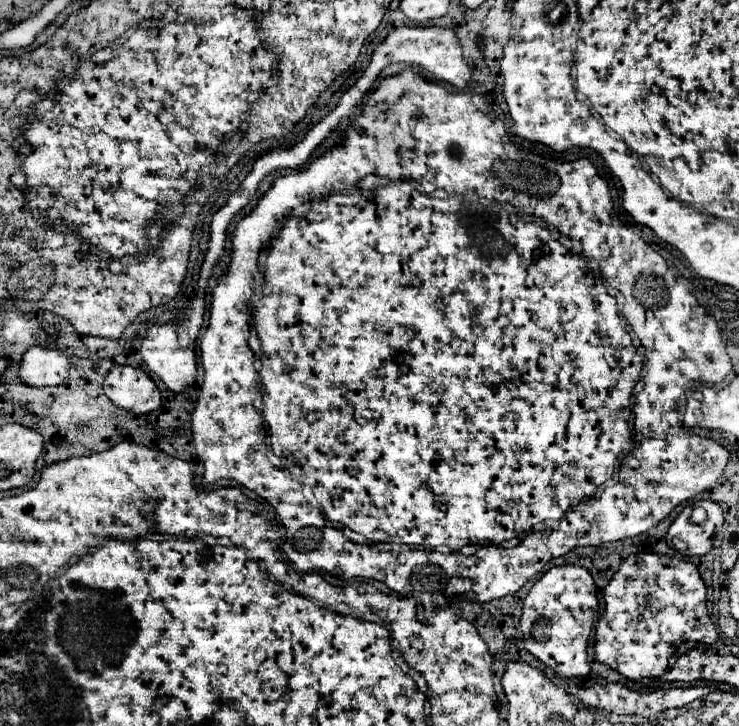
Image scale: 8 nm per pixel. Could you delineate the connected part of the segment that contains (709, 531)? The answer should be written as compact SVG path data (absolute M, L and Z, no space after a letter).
M711 500L695 502L695 506L703 506L707 510L709 520L705 524L691 526L689 524L691 506L687 506L671 524L665 540L671 548L677 548L687 556L705 556L713 546L713 538L717 530L721 530L723 526L723 510L719 508L717 502L711 502Z

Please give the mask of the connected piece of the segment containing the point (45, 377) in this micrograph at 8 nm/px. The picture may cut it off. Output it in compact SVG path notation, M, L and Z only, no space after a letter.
M35 346L23 354L19 378L27 386L57 386L67 378L69 366L71 362L65 352Z

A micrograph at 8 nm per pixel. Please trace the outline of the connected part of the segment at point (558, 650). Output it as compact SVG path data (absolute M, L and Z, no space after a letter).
M553 566L533 584L523 602L521 630L525 650L559 678L585 678L589 674L587 646L597 620L599 596L591 574L581 566Z

